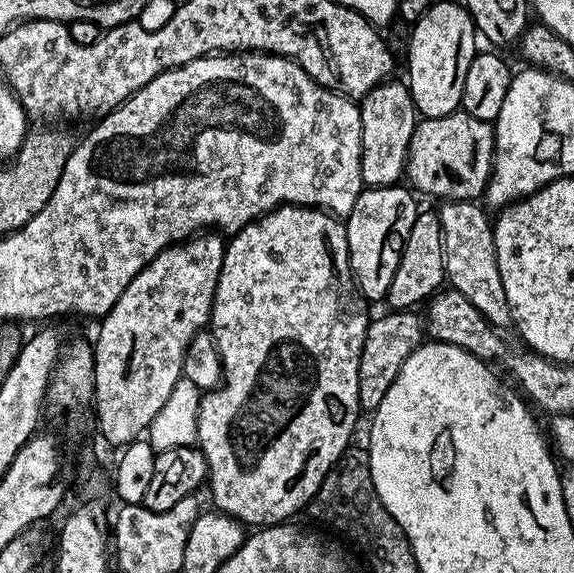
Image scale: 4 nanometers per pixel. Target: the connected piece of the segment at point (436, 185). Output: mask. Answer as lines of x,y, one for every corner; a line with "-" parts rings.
460,109
445,117
420,118
416,122
409,141
405,175
408,180
411,178
410,186
416,192
436,195
436,200
475,201
487,190
494,156
494,126

